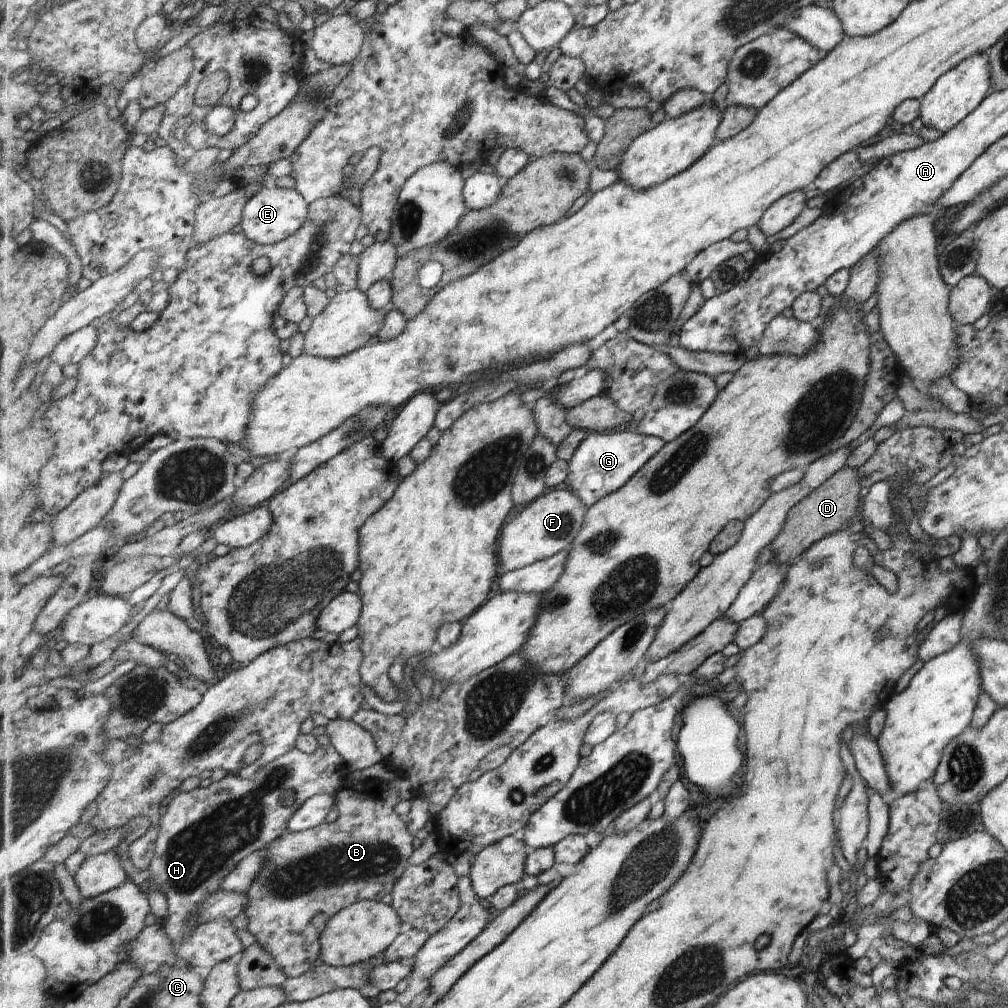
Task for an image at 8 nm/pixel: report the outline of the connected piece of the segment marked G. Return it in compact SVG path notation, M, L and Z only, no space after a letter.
M633 426L607 433L590 432L569 463L566 484L588 506L623 488L666 445L665 439L644 435Z

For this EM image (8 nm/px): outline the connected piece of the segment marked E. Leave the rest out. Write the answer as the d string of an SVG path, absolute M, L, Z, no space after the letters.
M279 187L262 189L245 205L242 224L243 232L260 245L274 245L292 237L305 224L310 204L295 189Z

